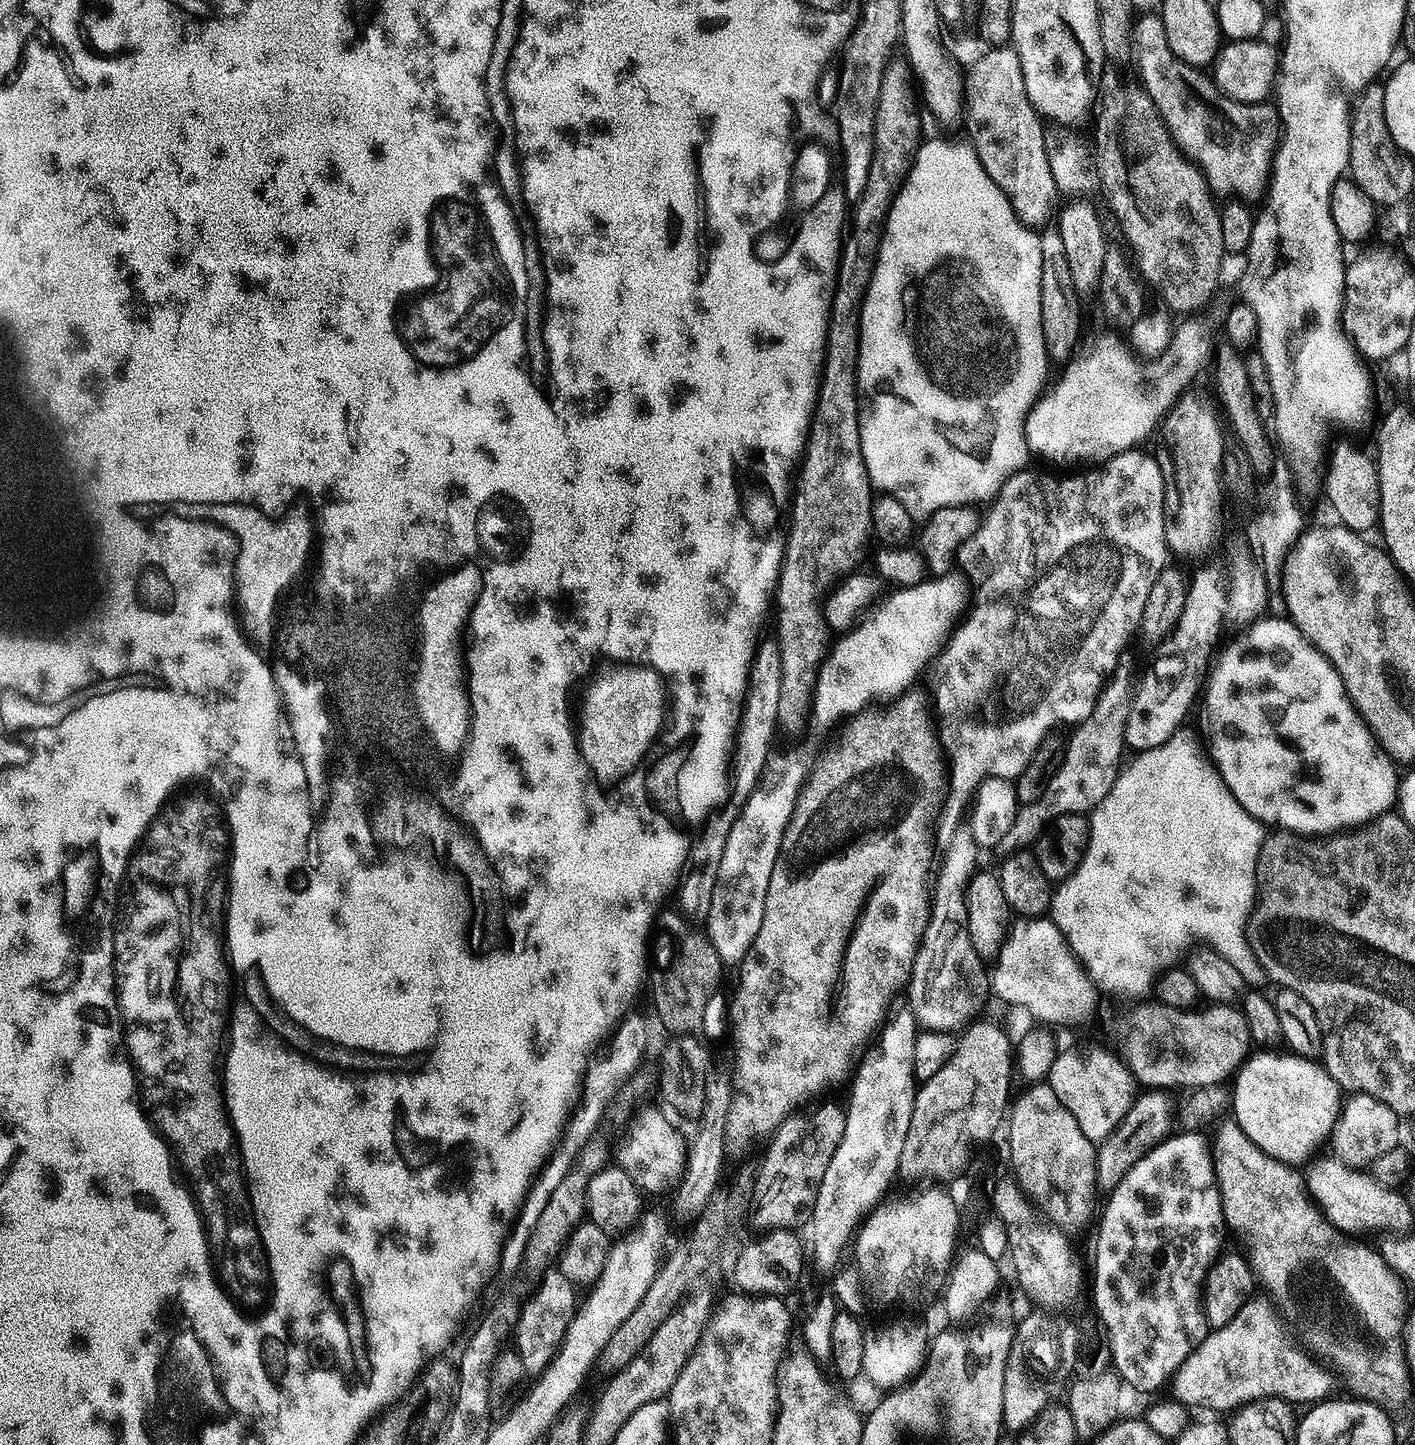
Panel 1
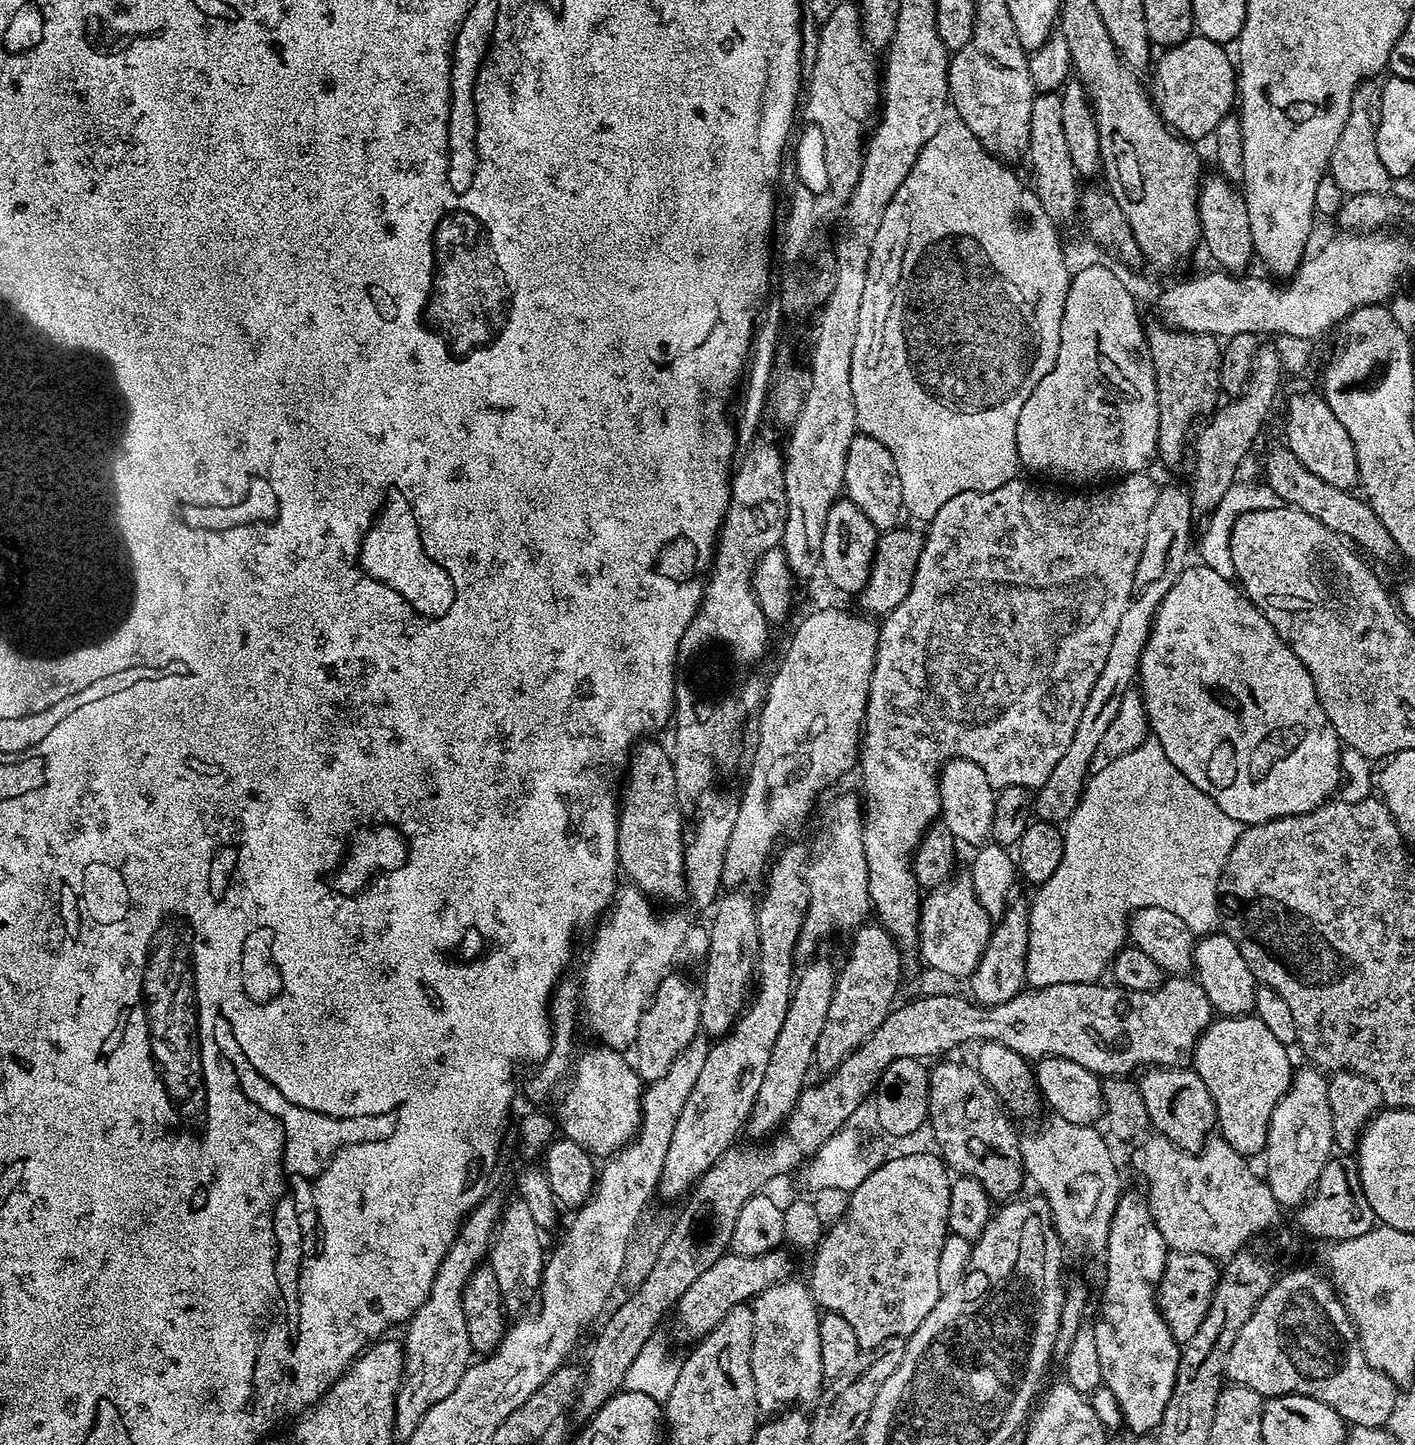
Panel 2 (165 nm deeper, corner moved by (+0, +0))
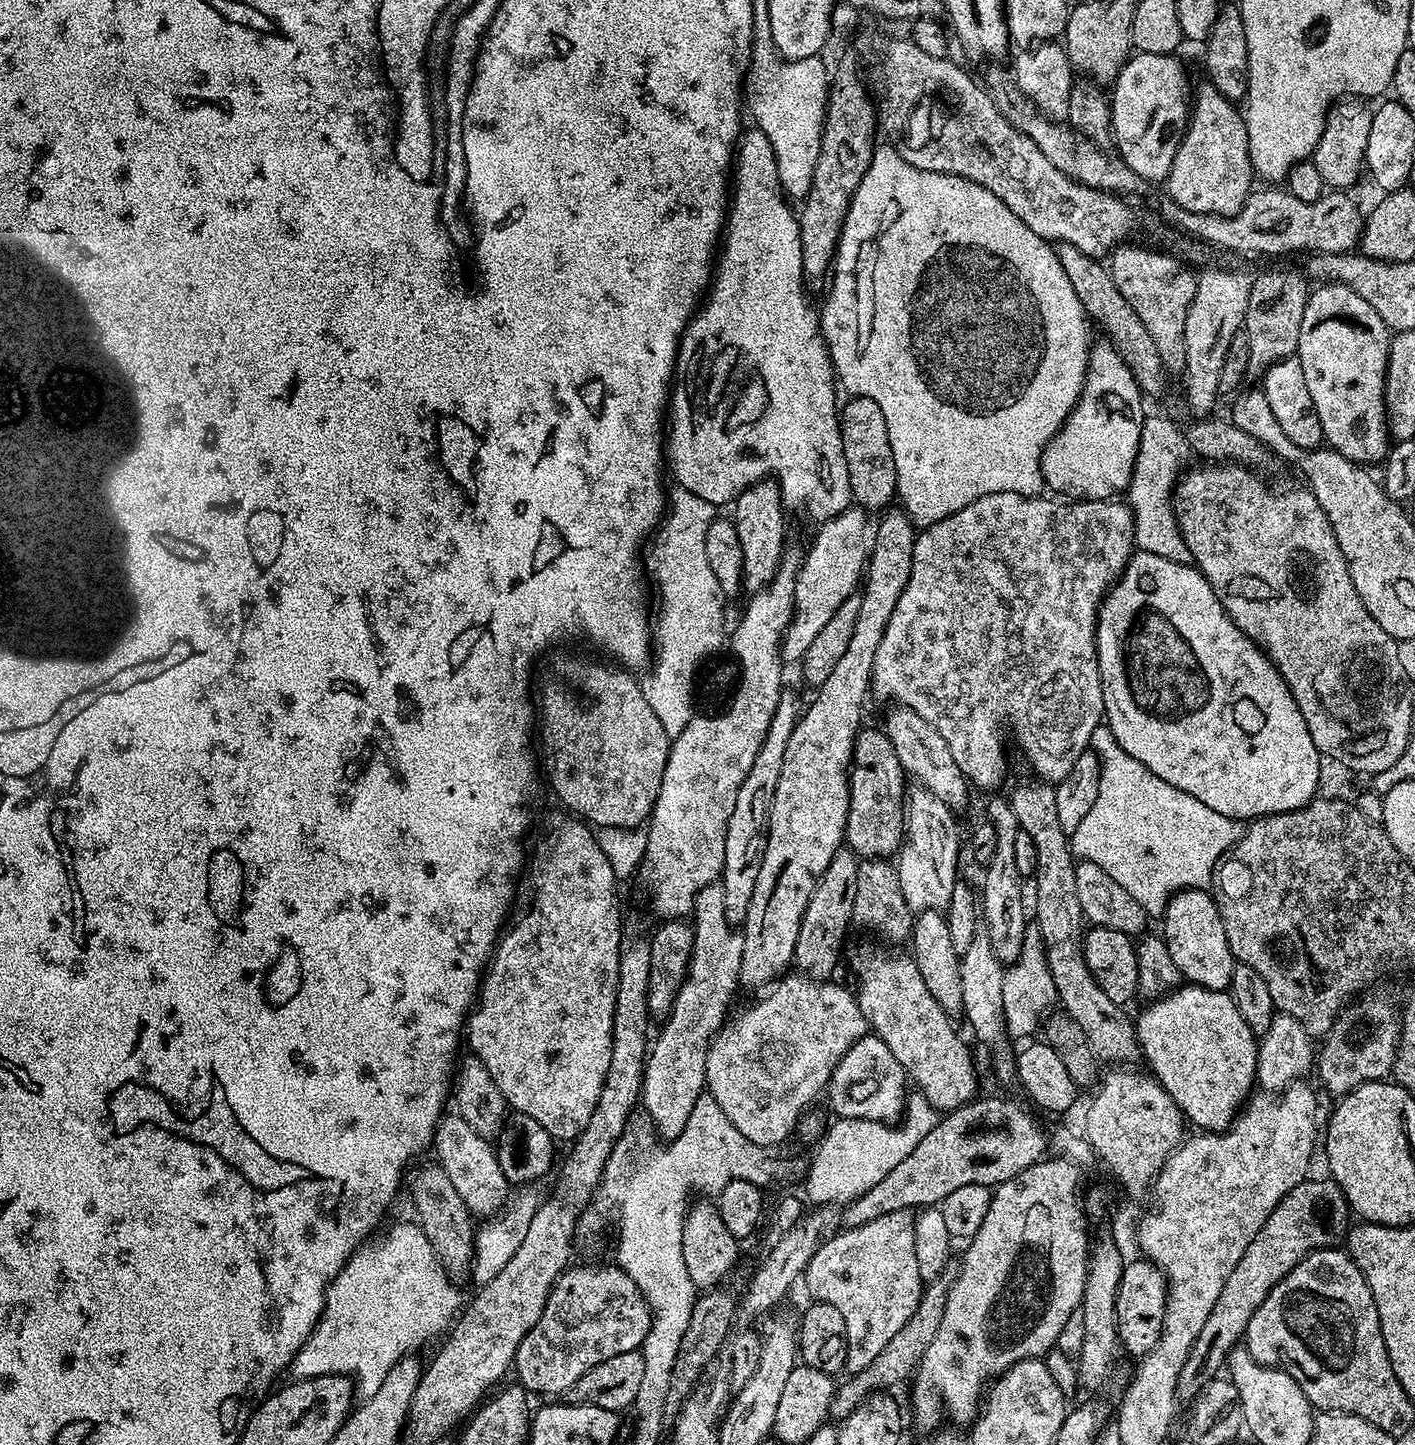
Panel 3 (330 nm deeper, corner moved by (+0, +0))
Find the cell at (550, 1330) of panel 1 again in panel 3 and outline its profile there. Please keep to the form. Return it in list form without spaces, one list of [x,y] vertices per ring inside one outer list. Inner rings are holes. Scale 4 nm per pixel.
[[[448,1112],[440,1117],[433,1132],[432,1148],[436,1150],[434,1156],[437,1163],[446,1170],[454,1190],[461,1195],[468,1211],[473,1215],[484,1216],[480,1218],[491,1217],[507,1203],[510,1185],[498,1164],[493,1143],[474,1133],[459,1113]]]

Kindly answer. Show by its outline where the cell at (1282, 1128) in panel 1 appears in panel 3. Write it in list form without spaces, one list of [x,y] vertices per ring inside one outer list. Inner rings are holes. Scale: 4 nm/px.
[[[1181,986],[1167,996],[1151,1001],[1147,1007],[1140,1017],[1135,1017],[1134,1023],[1143,1059],[1148,1059],[1148,1064],[1152,1067],[1149,1068],[1151,1075],[1164,1087],[1166,1094],[1174,1098],[1185,1117],[1197,1124],[1197,1129],[1222,1132],[1231,1128],[1234,1117],[1243,1109],[1257,1083],[1258,1047],[1257,1036],[1252,1033],[1250,1026],[1246,1026],[1246,1018],[1242,1018],[1242,1014],[1238,1012],[1238,1006],[1231,995],[1227,991],[1215,992],[1209,988]]]

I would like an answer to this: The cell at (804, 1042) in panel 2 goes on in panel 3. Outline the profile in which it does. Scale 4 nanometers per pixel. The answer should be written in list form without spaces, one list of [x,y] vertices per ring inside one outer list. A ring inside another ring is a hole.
[[[842,846],[834,854],[830,866],[821,874],[814,886],[814,894],[810,894],[810,902],[806,906],[806,914],[802,914],[802,926],[798,926],[798,942],[794,964],[803,975],[811,980],[827,981],[828,976],[836,968],[840,960],[840,947],[844,944],[844,935],[852,924],[854,910],[854,894],[858,883],[858,866],[860,860],[855,852]]]

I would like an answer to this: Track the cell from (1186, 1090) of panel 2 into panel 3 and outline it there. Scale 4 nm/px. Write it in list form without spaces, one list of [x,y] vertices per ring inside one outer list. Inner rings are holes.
[[[1031,779],[1022,781],[1013,790],[1010,803],[1014,810],[1014,818],[1018,818],[1020,831],[1030,834],[1030,842],[1034,842],[1034,924],[1040,929],[1040,937],[1044,940],[1044,961],[1048,963],[1048,969],[1054,978],[1059,1007],[1064,1007],[1061,1009],[1086,1034],[1094,1054],[1101,1061],[1116,1060],[1112,1062],[1135,1065],[1135,1060],[1139,1061],[1142,1053],[1133,1017],[1128,1017],[1121,1005],[1110,1002],[1110,998],[1102,994],[1102,986],[1098,986],[1094,974],[1090,974],[1086,966],[1086,921],[1082,906],[1078,902],[1078,886],[1074,883],[1077,861],[1074,859],[1070,836],[1064,832],[1058,820],[1055,787],[1046,780]]]

